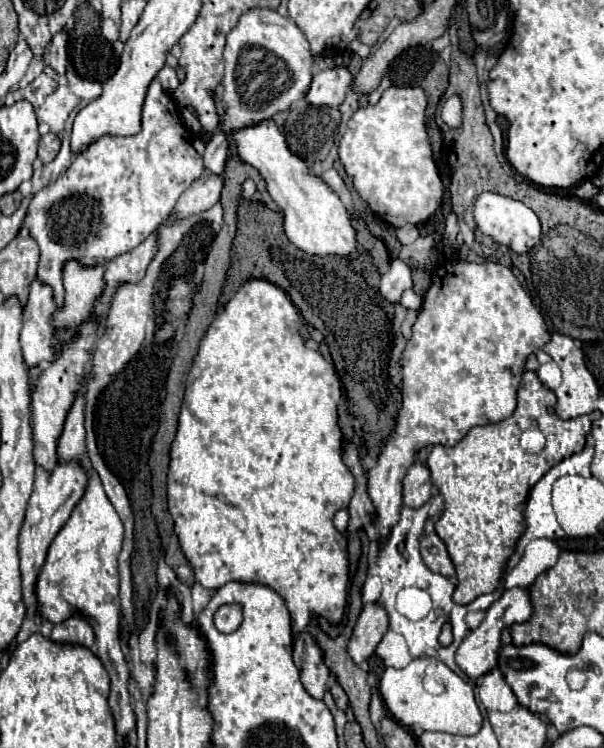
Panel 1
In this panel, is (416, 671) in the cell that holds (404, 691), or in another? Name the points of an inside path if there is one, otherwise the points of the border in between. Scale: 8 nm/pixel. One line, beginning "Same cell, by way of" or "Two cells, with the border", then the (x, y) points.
Same cell, by way of (407, 679)

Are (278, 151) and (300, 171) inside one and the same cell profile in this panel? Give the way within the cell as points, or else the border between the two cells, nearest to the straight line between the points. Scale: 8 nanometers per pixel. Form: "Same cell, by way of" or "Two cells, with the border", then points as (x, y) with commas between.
Same cell, by way of (288, 162)

